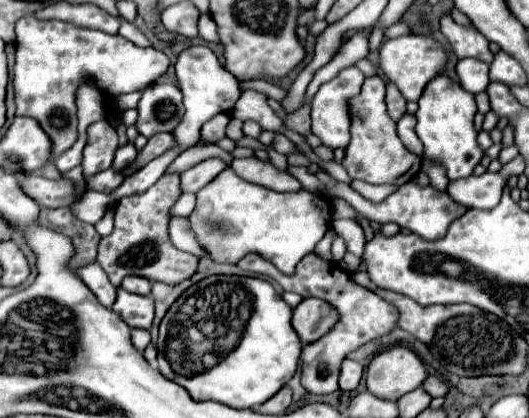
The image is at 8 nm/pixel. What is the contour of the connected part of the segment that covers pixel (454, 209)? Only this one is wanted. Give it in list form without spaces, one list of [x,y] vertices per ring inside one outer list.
[[[318,170],[316,176],[324,182],[328,194],[332,198],[342,198],[346,200],[352,208],[356,208],[362,216],[378,222],[378,224],[386,224],[386,222],[396,222],[400,228],[406,228],[418,236],[422,236],[424,240],[438,240],[446,234],[448,226],[460,218],[466,208],[460,206],[458,202],[454,202],[446,192],[440,192],[436,190],[434,186],[420,186],[416,182],[406,182],[404,186],[400,186],[398,192],[390,194],[386,200],[382,200],[380,204],[374,204],[370,200],[364,200],[364,196],[360,196],[358,192],[354,192],[348,184],[344,182],[338,182],[338,180],[332,180],[332,176],[328,176],[324,170]]]

